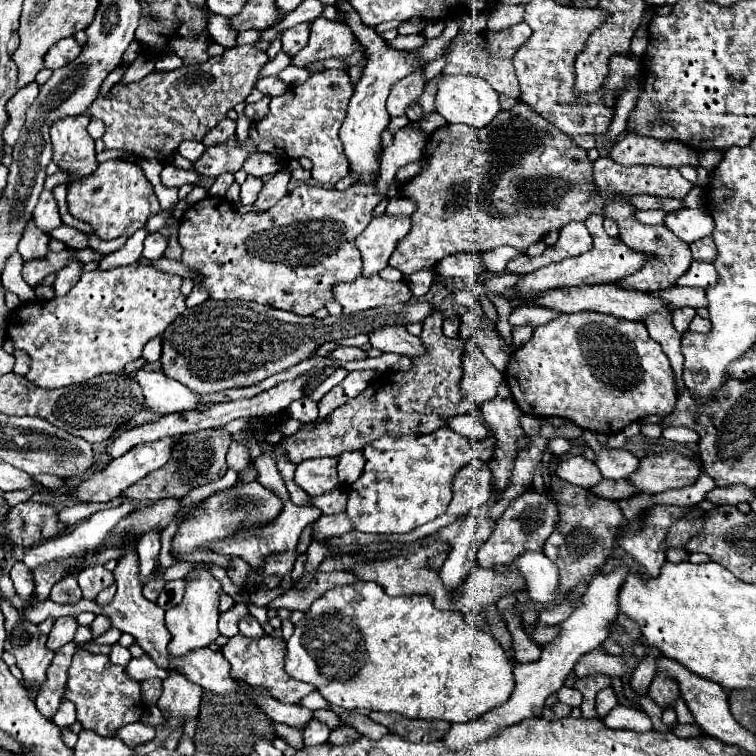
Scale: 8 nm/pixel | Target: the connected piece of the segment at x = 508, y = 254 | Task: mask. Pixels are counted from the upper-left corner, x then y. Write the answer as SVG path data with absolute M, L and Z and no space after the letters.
M499 246L495 250L489 250L489 252L483 252L483 262L485 262L485 268L493 274L503 274L505 272L505 266L509 260L513 260L515 256L523 254L521 250L513 248L513 246Z

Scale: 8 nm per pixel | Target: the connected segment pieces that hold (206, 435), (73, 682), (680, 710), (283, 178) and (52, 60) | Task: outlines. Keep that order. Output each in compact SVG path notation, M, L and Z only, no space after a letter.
M209 428L209 430L199 430L191 434L187 440L187 434L173 446L169 462L129 486L121 496L127 500L161 500L161 498L183 498L187 492L193 488L199 488L203 484L221 480L225 470L227 470L227 450L231 446L231 434L223 428Z
M77 650L73 662L67 670L65 684L65 700L71 700L77 706L77 720L85 730L93 730L99 736L117 736L117 730L139 722L139 718L147 712L147 704L141 700L141 688L137 680L131 680L125 674L123 666L111 664L109 656L91 654L87 650Z
M683 698L677 700L677 704L675 704L675 712L677 712L677 722L687 722L687 724L693 724L693 722L695 722L693 716L691 716L691 712L687 710Z
M281 170L269 182L265 182L265 186L259 192L259 198L253 202L253 210L251 212L261 214L263 210L269 210L271 206L275 206L287 194L289 180L291 180L289 170Z
M73 36L63 38L63 40L59 40L59 42L47 52L47 56L45 56L45 66L47 66L49 70L57 70L57 68L61 68L61 66L73 62L73 60L81 54L81 50L83 50L81 44L77 44L77 40L75 40Z

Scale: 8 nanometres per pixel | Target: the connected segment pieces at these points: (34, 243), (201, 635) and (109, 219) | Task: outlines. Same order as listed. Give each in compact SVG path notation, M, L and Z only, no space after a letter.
M29 220L23 230L23 238L21 238L17 250L21 252L25 262L43 258L49 252L49 236L41 228L37 228L33 220Z
M193 564L193 568L185 574L183 602L165 612L165 624L167 624L167 630L173 636L171 644L169 644L171 656L187 654L187 652L191 652L195 648L209 646L219 636L219 630L217 630L219 592L221 592L221 584L211 574L209 566L207 564Z
M107 160L99 164L97 172L87 180L73 182L67 186L69 212L91 224L95 234L103 240L113 240L119 236L131 236L139 230L149 216L157 214L157 196L151 182L145 178L143 170L135 162Z

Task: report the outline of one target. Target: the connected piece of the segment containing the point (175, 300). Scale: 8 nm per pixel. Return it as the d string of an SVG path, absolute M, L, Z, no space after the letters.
M135 262L131 266L85 272L79 282L65 294L53 300L35 300L19 304L7 320L7 338L15 350L23 350L29 358L29 372L25 378L41 388L63 388L81 384L99 374L121 372L125 364L141 356L143 346L161 334L185 310L185 296L181 294L181 278L161 272L153 266Z

